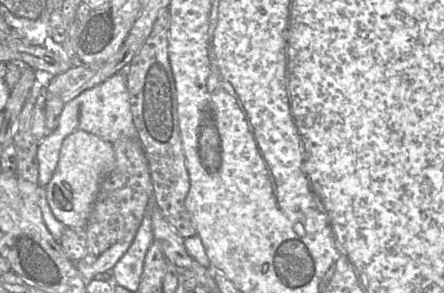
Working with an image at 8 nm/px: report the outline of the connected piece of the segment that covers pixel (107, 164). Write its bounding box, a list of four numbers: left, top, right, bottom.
[45,130,114,228]

